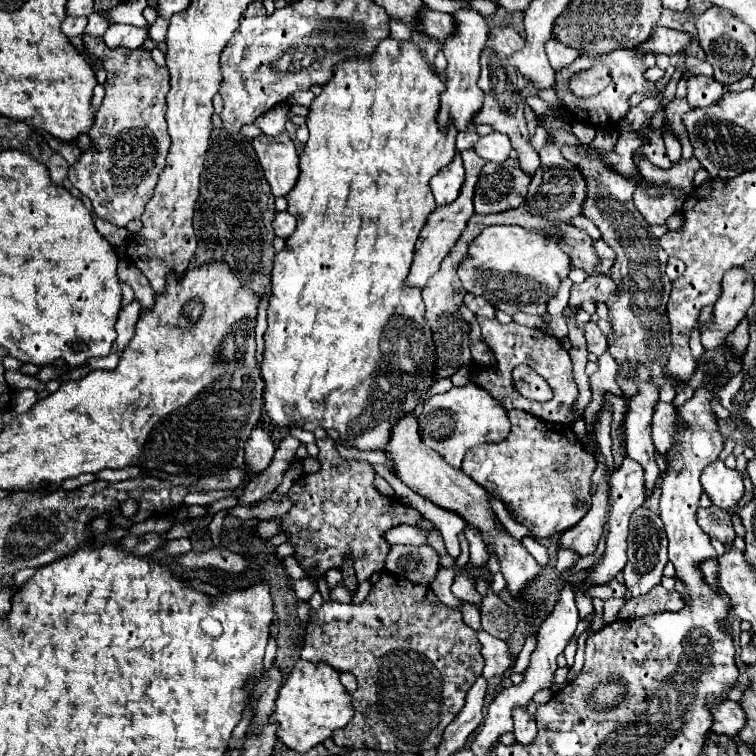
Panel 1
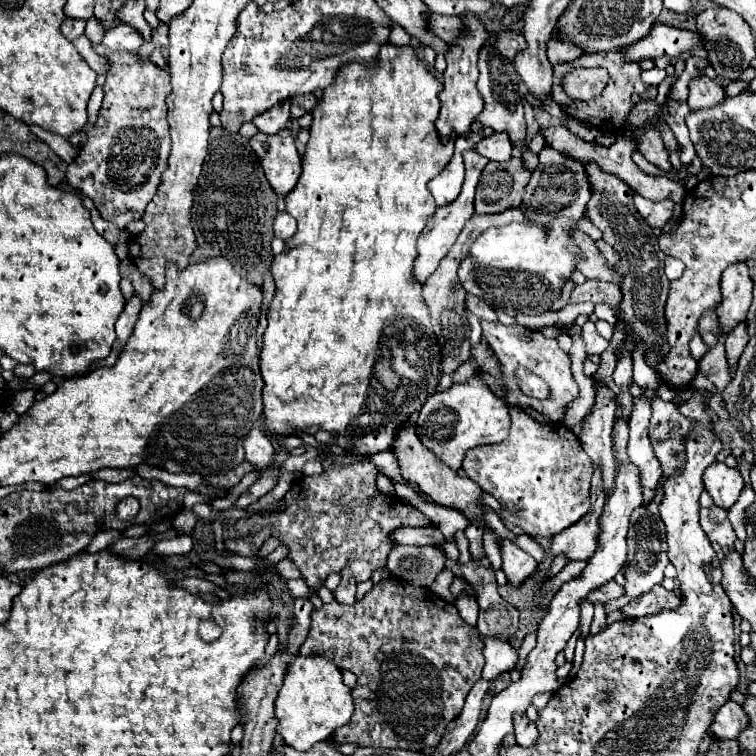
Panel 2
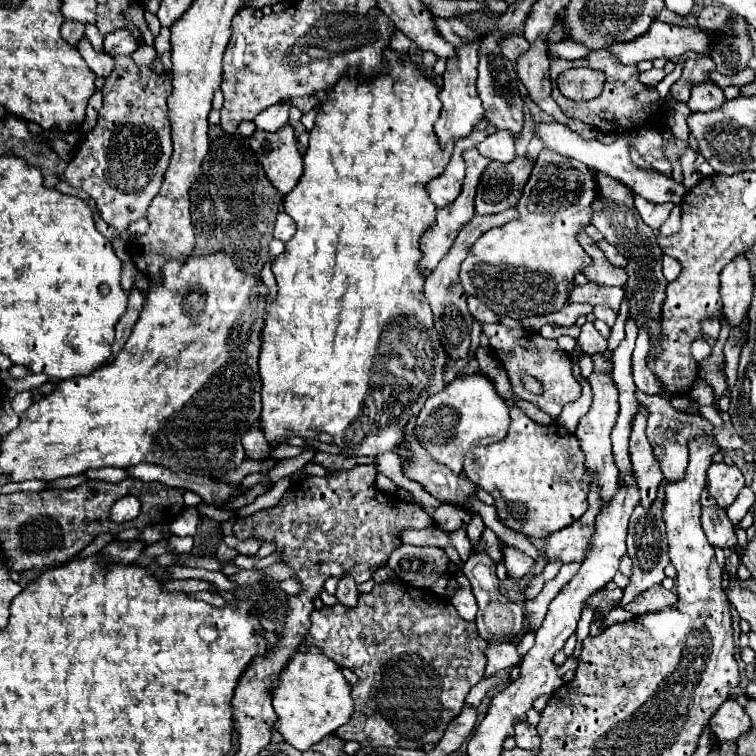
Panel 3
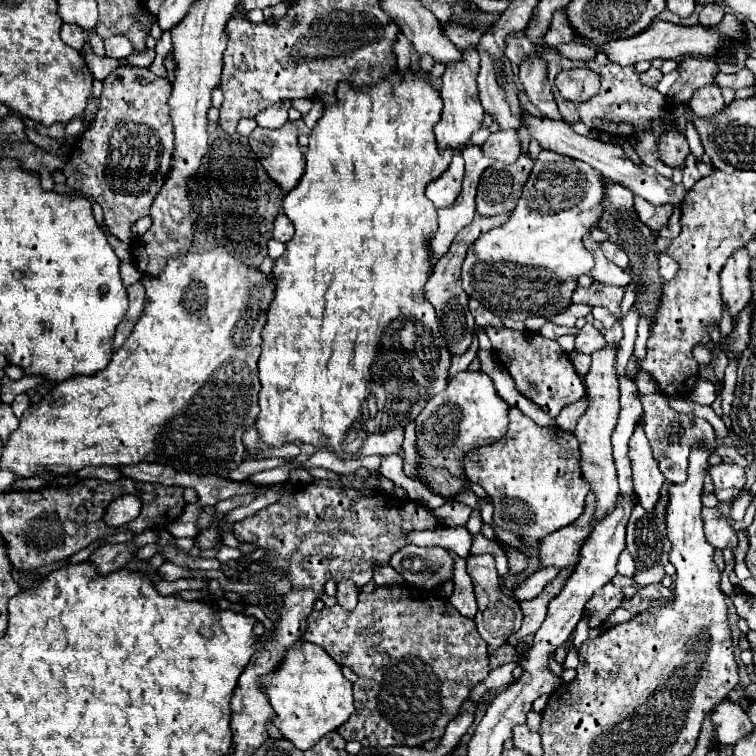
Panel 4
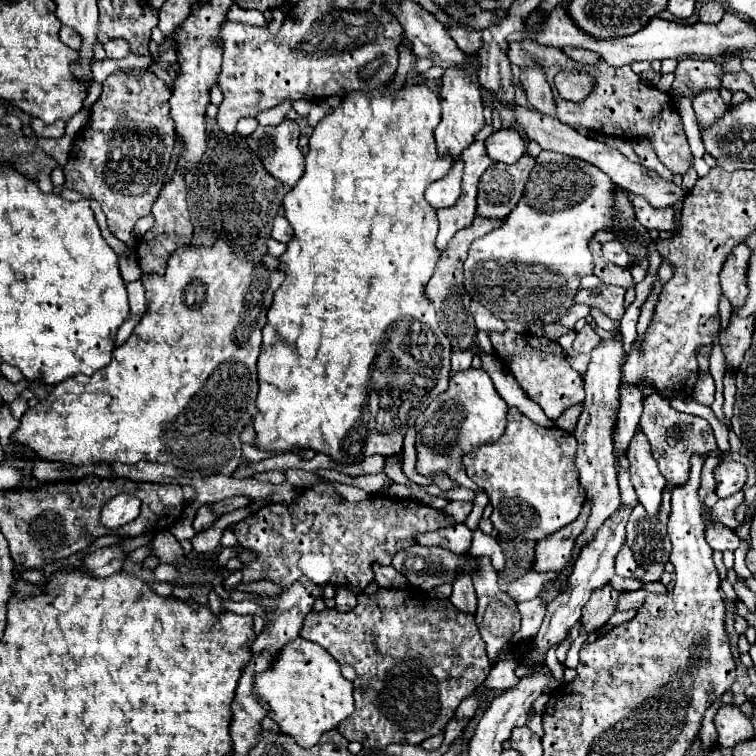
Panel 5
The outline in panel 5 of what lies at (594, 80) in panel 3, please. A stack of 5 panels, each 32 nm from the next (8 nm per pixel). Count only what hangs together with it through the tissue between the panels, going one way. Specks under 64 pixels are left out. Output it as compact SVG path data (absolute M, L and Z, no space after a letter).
M568 70L558 74L558 92L566 100L580 102L584 100L594 88L592 74L582 72L582 70Z

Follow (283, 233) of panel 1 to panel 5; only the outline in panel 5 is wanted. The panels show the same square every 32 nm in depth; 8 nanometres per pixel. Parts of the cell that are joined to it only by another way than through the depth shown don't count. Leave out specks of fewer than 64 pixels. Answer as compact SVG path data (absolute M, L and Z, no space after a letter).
M276 216L274 228L272 228L272 238L278 240L278 242L288 244L288 242L292 240L292 236L294 236L294 230L292 230L290 222L288 222L284 216Z

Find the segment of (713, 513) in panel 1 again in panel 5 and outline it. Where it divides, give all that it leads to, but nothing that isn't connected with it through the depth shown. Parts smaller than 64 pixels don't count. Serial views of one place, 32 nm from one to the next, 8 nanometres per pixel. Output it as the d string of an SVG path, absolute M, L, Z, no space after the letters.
M708 520L708 524L706 524L706 540L718 552L736 550L740 544L740 538L736 536L734 530L730 530L722 522L714 522L714 520Z

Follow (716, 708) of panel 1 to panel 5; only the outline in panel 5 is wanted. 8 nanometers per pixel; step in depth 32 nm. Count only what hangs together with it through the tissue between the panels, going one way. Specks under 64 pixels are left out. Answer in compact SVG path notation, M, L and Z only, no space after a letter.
M724 704L718 708L714 714L714 726L718 730L718 742L726 748L734 748L738 742L754 736L750 718L734 704Z

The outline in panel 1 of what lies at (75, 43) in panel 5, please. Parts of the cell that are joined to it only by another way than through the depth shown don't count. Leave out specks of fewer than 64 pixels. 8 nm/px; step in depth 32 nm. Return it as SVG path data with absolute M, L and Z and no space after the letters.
M66 16L66 20L62 22L62 32L72 38L72 36L82 36L84 30L86 30L86 24L88 20L84 16L76 18L76 16Z

